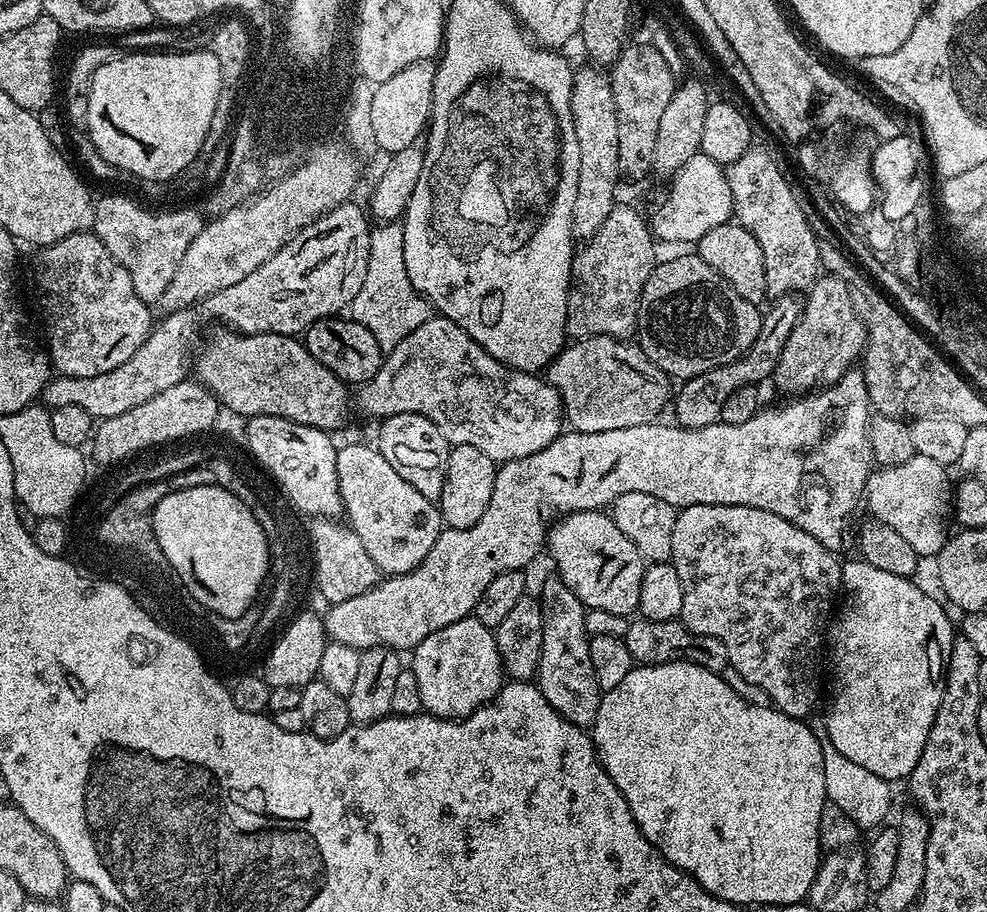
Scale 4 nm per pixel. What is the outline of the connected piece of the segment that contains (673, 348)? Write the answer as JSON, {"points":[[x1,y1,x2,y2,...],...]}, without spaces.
{"points":[[695,254,676,256,673,260,661,259,650,274,642,290,640,309,636,319,635,339,640,348,670,378,677,376,683,382,705,372,710,362,731,362,739,360,758,338,762,312,757,305,746,302,732,287,702,258]]}

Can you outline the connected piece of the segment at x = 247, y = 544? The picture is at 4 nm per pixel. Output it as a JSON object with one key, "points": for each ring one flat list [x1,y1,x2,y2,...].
{"points":[[207,484,166,494,166,498,162,498,162,502,158,502,152,512,152,533,156,535,162,554,176,571,184,590,189,591,192,597,210,612,226,619,234,619,256,604,256,598,261,595,260,573,264,568,266,534,252,510,230,490,219,488,216,484]]}

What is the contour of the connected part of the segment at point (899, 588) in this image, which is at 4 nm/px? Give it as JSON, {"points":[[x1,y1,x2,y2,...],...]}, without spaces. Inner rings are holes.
{"points":[[863,558,855,559,848,561,845,559,843,561,840,569,842,599,839,601,838,611,835,613,826,633,826,640,830,648,832,644,832,664,836,667,836,693,832,696,832,705,828,708,828,716,826,715,828,733,830,734,830,742,834,742,834,747,838,749,838,754,850,758,850,762,878,774,878,778,883,780,889,782,903,781,912,773,914,766,918,766,918,758,922,758,922,746,926,746,930,726,934,726,934,714,938,714,938,702,942,702,944,670,950,658,950,646,954,639,952,620,948,617,949,609,939,599,936,601,930,593,923,592,915,584,917,582,915,579,890,574,890,570,878,570,878,566,870,566,870,562,866,562]]}

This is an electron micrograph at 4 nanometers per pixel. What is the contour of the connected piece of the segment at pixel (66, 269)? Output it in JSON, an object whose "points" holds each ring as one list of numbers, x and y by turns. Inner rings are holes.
{"points":[[92,230,70,234,70,238,47,245,41,252,44,253,36,268,36,288,40,291,40,316,48,335,46,351,53,369,61,376,94,378,94,374,106,374,106,370,122,366,122,362,131,358,134,350,146,342,154,327,153,309,138,298,128,271,114,259,110,250,106,250]]}

